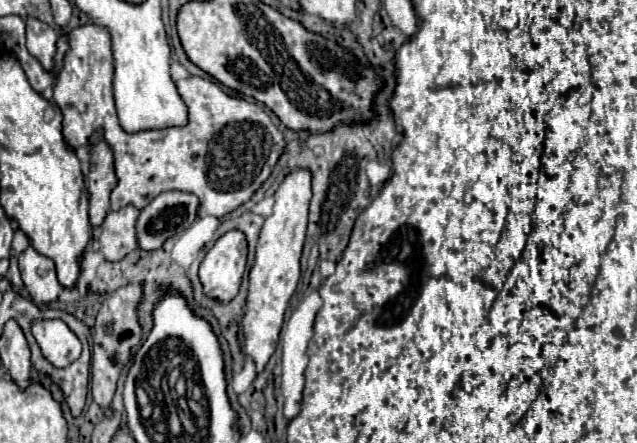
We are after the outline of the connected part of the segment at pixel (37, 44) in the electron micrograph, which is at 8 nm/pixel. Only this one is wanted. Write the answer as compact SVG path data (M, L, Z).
M24 18L26 22L26 48L28 52L42 64L46 72L54 72L56 60L56 42L58 42L58 32L54 26L48 26L40 22L38 18Z

